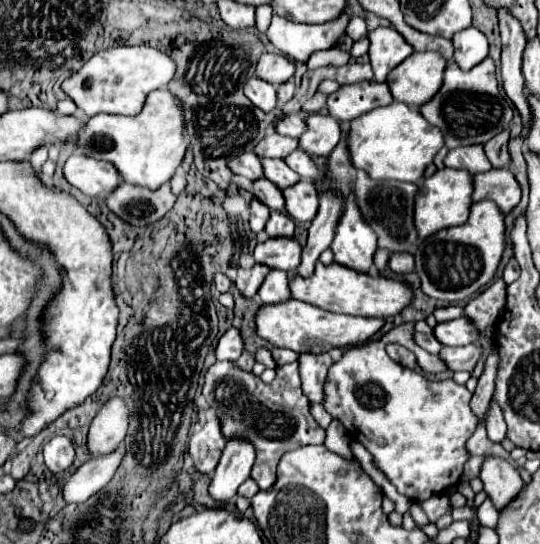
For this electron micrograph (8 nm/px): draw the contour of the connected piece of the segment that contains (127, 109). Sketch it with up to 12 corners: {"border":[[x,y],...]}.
{"border":[[112,47],[62,91],[88,115],[136,115],[176,65],[152,47]]}

